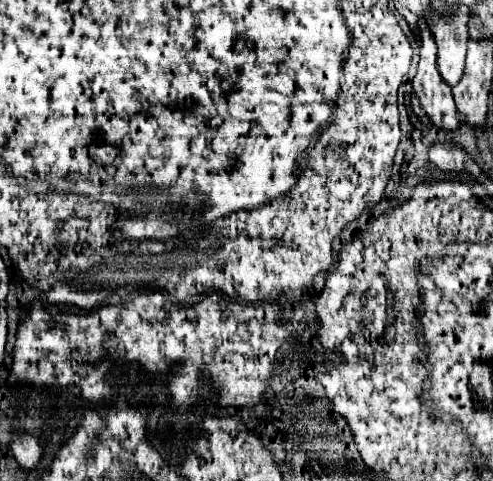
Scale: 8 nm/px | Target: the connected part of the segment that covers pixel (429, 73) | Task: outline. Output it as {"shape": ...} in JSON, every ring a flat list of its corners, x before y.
{"shape":[[420,21,420,61,418,71,412,79,414,91,422,103,426,117,442,131,456,131,458,129,458,113,454,107,454,99,450,87,444,85,438,69,436,69,436,43,426,27]]}

